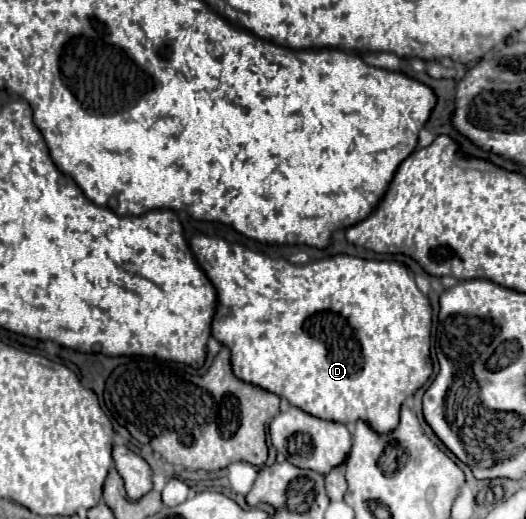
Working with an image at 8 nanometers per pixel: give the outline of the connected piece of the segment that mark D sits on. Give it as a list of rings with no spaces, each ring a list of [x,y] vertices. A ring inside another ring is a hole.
[[[192,236],[190,238],[190,250],[202,268],[202,272],[210,278],[212,286],[216,288],[216,312],[212,318],[212,336],[230,348],[230,360],[232,360],[232,370],[234,374],[254,386],[260,386],[280,398],[286,398],[292,406],[302,408],[304,412],[324,418],[324,420],[334,420],[334,422],[356,422],[364,420],[374,432],[386,434],[396,428],[400,420],[400,406],[402,402],[412,396],[432,374],[432,360],[430,360],[430,326],[432,326],[432,308],[428,298],[418,290],[414,282],[414,274],[410,268],[402,262],[396,260],[364,260],[348,254],[336,254],[324,260],[316,260],[310,264],[290,264],[284,258],[270,258],[266,254],[254,252],[250,248],[244,248],[240,244],[228,244],[222,238],[214,236]]]

